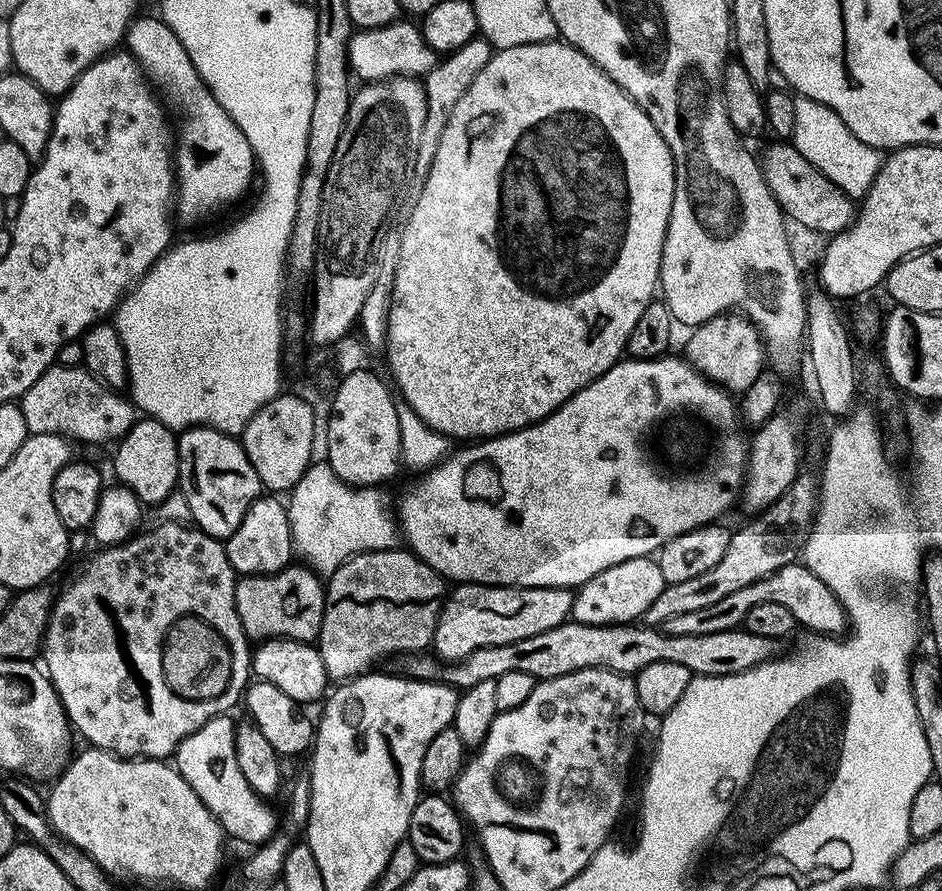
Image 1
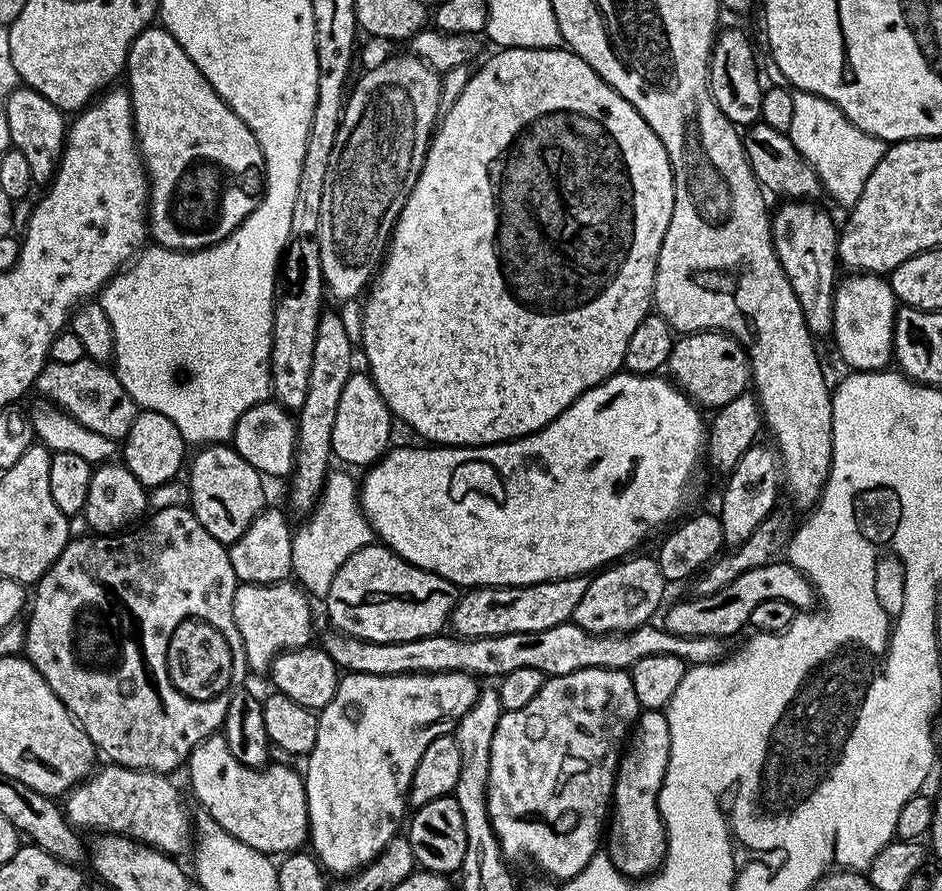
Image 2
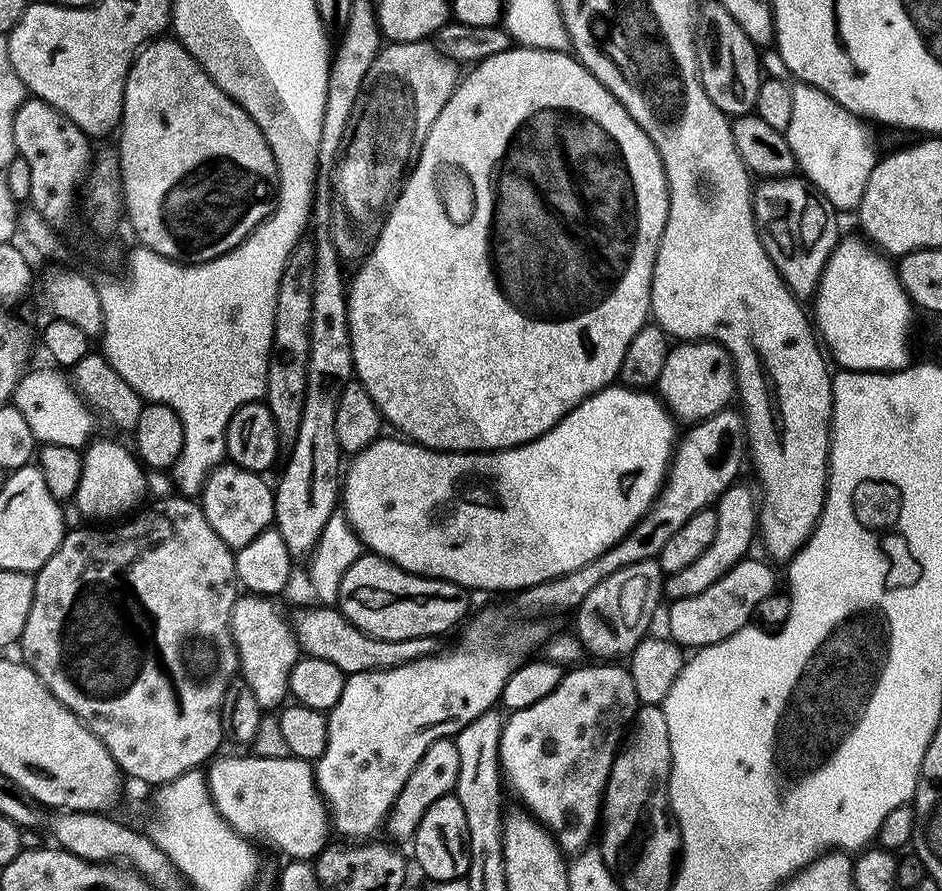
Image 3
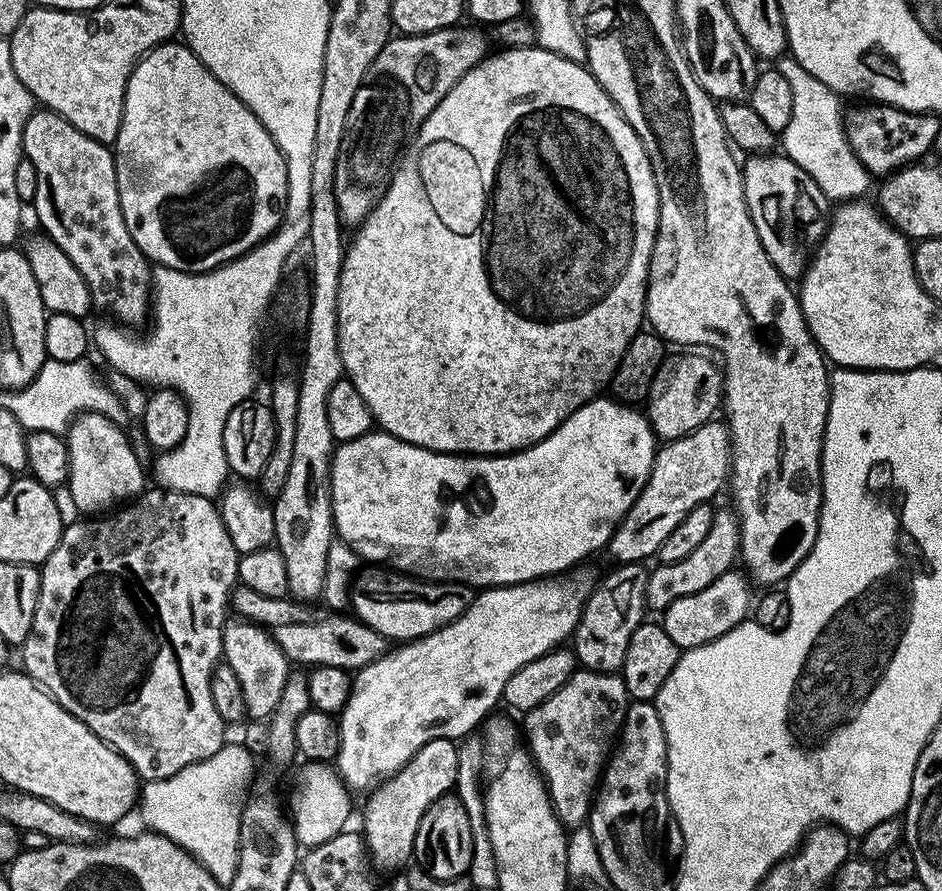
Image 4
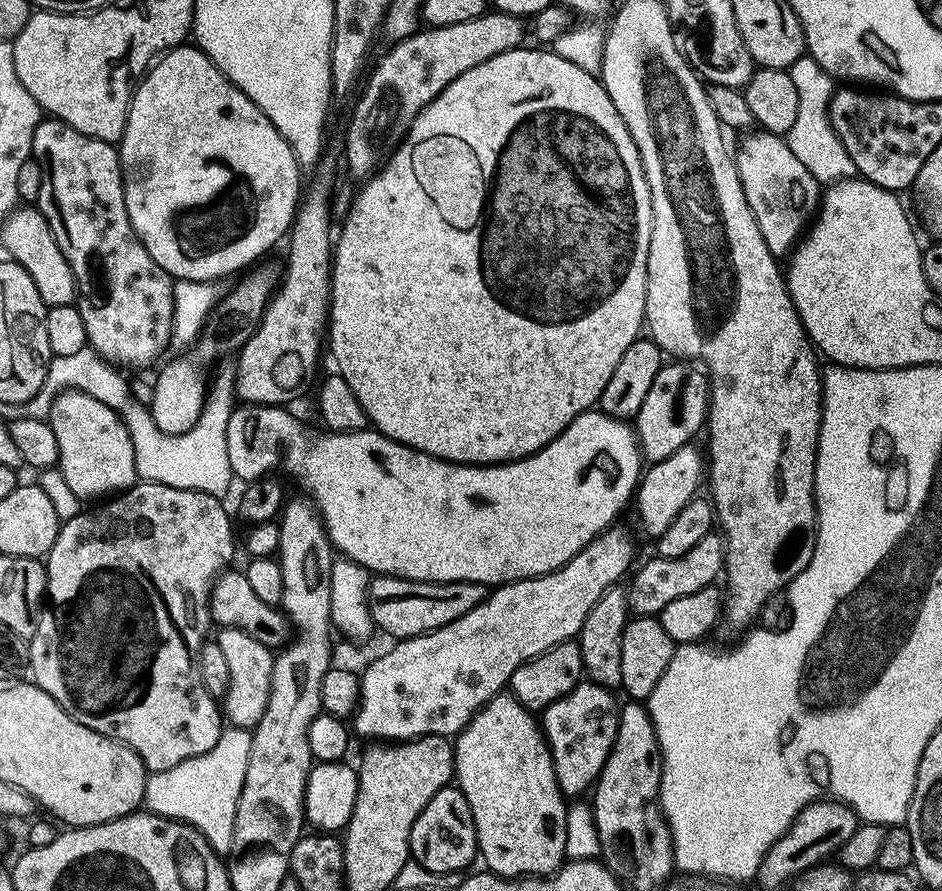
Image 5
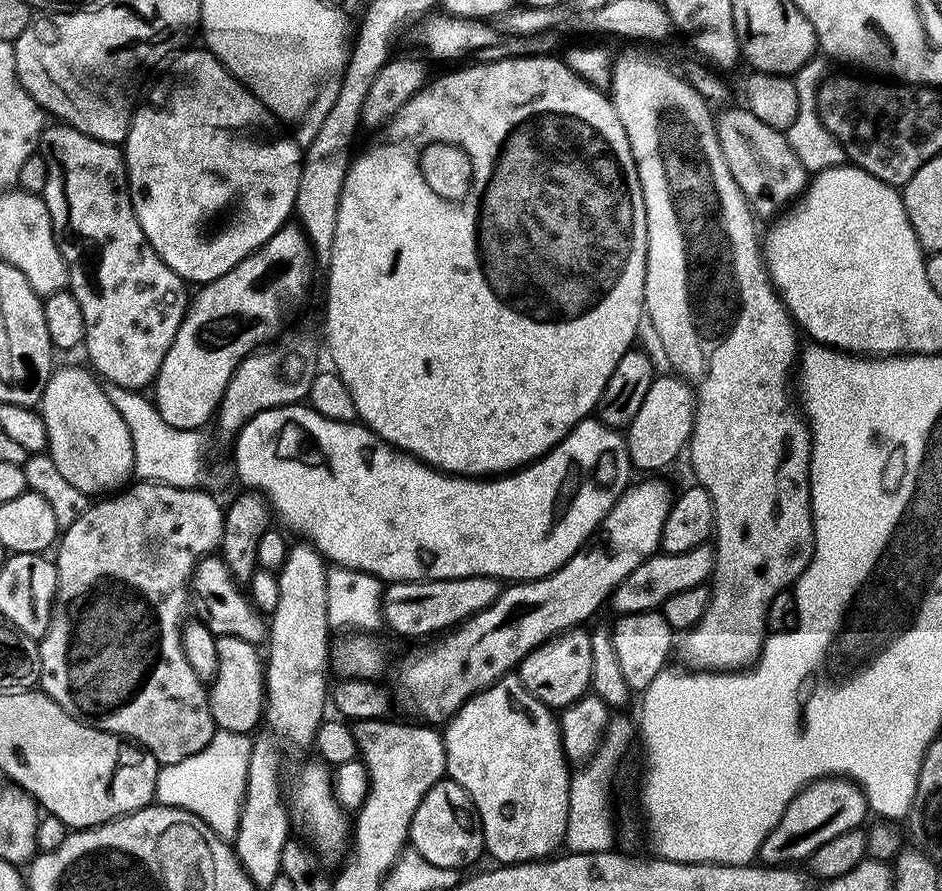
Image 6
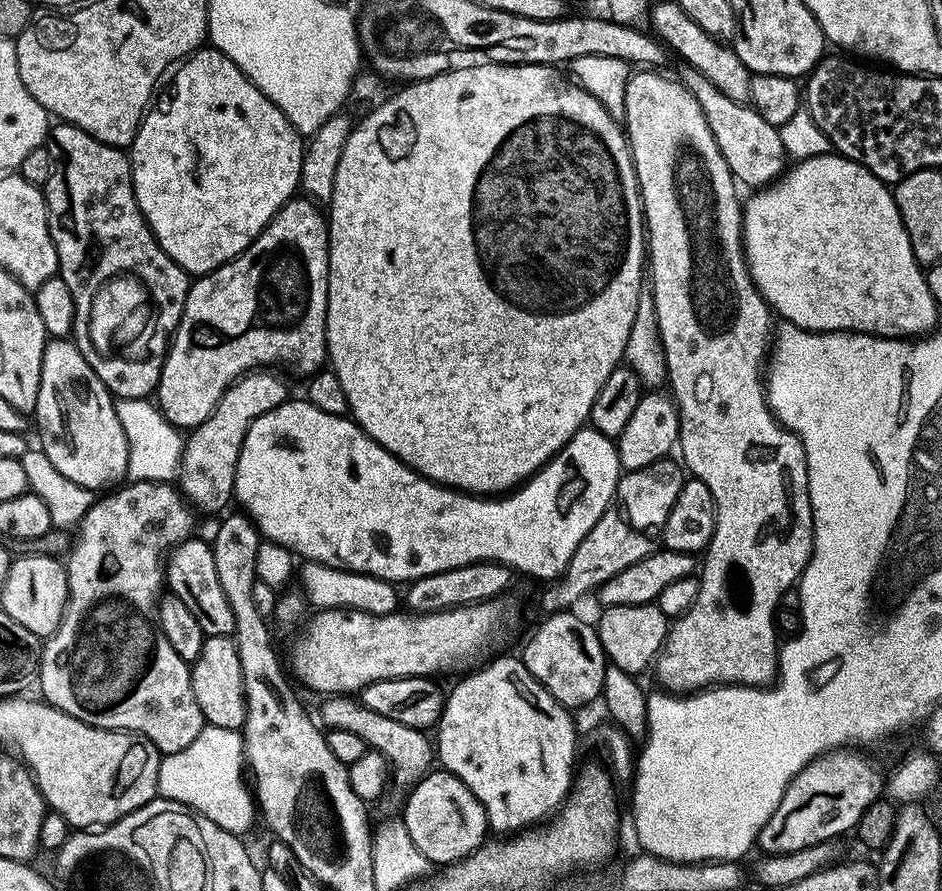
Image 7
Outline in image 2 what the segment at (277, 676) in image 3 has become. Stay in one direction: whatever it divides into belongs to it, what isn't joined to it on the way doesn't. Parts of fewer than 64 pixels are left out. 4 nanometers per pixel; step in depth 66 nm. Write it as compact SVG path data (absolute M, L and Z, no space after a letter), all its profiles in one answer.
M281 582L279 584L246 584L237 583L236 593L232 596L232 613L238 626L238 634L242 638L244 653L248 659L249 669L253 673L267 673L273 660L282 652L294 648L307 648L312 640L312 604L307 592L296 582Z

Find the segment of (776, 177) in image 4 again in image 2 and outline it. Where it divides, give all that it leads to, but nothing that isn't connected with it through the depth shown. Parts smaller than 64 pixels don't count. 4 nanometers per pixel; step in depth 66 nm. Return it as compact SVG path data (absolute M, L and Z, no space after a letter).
M788 198L783 201L780 209L773 211L770 216L772 226L772 249L776 252L778 262L786 274L786 278L800 305L808 331L813 337L820 338L833 331L834 328L834 280L832 275L838 269L838 224L832 221L828 212L815 208L815 203L807 199Z

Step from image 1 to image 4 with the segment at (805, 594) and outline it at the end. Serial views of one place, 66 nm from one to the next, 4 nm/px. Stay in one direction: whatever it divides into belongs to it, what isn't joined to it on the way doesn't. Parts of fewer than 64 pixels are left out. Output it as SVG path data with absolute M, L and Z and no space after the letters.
M733 570L722 574L722 578L718 578L718 582L710 582L706 590L698 590L698 594L678 598L678 602L670 602L670 606L664 609L662 623L666 634L670 634L670 639L681 650L714 642L722 638L722 634L732 632L749 619L750 609L754 604L753 585L749 577L743 571L739 571Z

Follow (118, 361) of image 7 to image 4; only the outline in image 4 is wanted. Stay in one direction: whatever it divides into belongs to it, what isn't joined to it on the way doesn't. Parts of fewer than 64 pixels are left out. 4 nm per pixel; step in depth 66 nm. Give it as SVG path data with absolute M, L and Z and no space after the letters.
M47 110L33 111L32 117L26 122L24 133L22 134L22 142L24 143L24 156L32 163L32 168L36 171L36 216L40 219L43 235L49 236L54 243L62 250L62 254L66 254L70 258L70 262L74 262L74 266L78 270L78 274L82 274L82 278L86 282L86 286L90 290L93 301L100 302L105 300L106 303L112 304L112 312L117 321L124 326L133 326L132 324L140 324L149 319L150 301L152 299L152 274L153 265L147 256L142 254L142 250L138 250L138 246L134 242L134 238L130 238L130 230L126 230L126 218L122 218L122 206L118 202L118 178L116 177L116 158L113 149L109 145L100 143L99 140L90 138L82 130L78 130L66 118L62 118L56 112Z

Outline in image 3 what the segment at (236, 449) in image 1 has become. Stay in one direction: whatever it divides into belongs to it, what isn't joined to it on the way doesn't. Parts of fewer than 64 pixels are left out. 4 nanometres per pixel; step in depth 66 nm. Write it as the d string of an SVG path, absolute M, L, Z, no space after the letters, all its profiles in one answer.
M221 462L209 472L203 486L202 507L206 514L206 522L210 522L210 526L214 526L214 534L218 534L218 538L222 538L222 542L226 542L228 548L235 550L246 546L246 542L254 542L254 538L258 538L258 534L273 527L276 518L276 497L273 485L267 484L264 479L265 477L261 473L240 468L231 462Z

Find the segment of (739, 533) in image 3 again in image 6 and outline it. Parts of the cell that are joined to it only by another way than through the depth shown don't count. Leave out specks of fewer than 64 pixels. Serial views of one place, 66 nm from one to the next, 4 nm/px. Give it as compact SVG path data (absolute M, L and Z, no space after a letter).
M711 543L694 546L694 550L686 550L682 554L661 551L655 556L648 556L637 568L630 570L630 574L626 574L624 581L610 594L610 608L622 616L663 609L664 603L674 594L707 585L715 564L716 553Z

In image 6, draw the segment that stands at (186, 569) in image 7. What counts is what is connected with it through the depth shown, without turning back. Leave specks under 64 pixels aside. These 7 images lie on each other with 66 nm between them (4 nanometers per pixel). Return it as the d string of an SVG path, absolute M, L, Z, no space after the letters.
M209 554L196 561L190 581L190 600L193 605L196 603L195 615L215 637L233 636L257 646L265 643L270 631L269 621L248 599L247 591L230 574L226 562L219 555Z

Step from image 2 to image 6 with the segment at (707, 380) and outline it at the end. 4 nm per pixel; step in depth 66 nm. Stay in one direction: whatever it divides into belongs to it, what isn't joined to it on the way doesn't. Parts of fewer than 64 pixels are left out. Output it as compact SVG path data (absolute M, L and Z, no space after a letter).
M657 375L646 393L646 399L638 414L634 414L634 422L626 429L628 459L633 469L641 468L641 473L656 474L659 468L675 462L685 451L692 438L692 420L696 417L696 394L692 385L679 375Z

